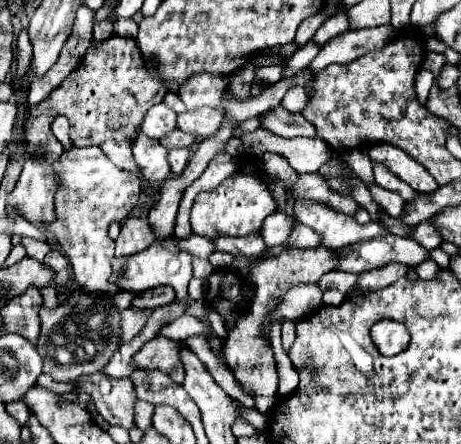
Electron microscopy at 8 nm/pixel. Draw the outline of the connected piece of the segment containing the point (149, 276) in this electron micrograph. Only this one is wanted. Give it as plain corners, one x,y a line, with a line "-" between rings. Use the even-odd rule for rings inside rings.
170,237
168,241
164,243
154,243
150,245
146,251
142,253
134,253
134,255
126,255
122,259
114,257
112,259
112,267
114,267
114,285
120,289
120,291
130,291
130,293
142,293
146,289
152,289
152,287
158,287
158,285
172,285
176,289
176,300
186,301
188,303
187,314
198,319
203,318
207,314
207,307
202,302
193,302
189,299
188,281
192,279
192,267
190,267
190,261
192,257
186,255
184,251
178,251
176,245
174,245
174,237
-
170,261
182,261
178,265
170,263

